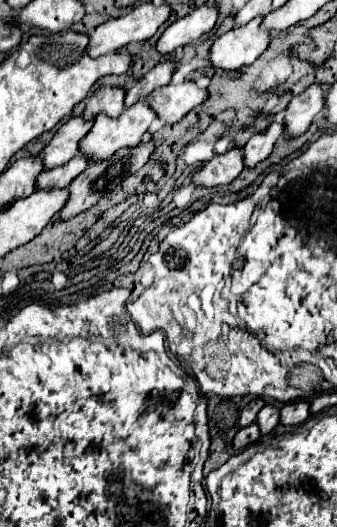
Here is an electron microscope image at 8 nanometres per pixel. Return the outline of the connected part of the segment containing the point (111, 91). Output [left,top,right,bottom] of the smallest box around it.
[84,86,126,120]

